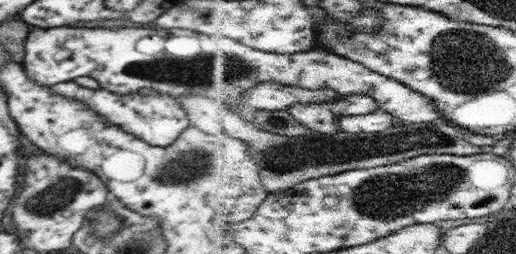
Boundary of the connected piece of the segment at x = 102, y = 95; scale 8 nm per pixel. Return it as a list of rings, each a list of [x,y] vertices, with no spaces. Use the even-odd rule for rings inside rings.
[[[74,81],[51,86],[55,95],[63,95],[67,98],[77,98],[79,103],[87,105],[91,111],[101,115],[112,124],[124,130],[127,134],[133,134],[151,146],[170,146],[171,142],[190,126],[189,118],[185,110],[179,105],[178,100],[167,94],[153,92],[150,96],[141,94],[129,94],[119,96],[107,90],[89,90],[78,86]]]

